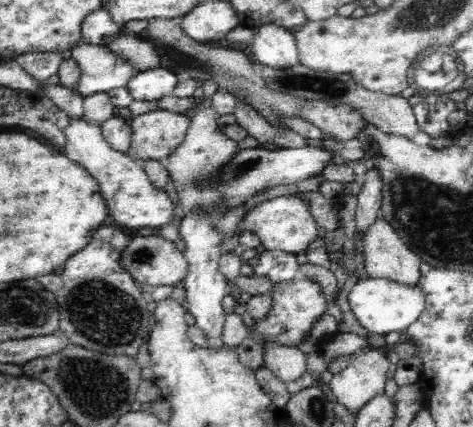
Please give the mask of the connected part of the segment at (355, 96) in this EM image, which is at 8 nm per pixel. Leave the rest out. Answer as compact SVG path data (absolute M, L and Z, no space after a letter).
M299 63L293 67L277 69L269 66L260 67L261 77L267 87L273 91L288 93L293 97L304 97L309 100L323 100L332 104L347 104L357 109L367 122L371 122L380 130L412 140L419 131L412 106L408 102L408 94L387 95L365 89L361 84L353 81L349 74L332 74L323 70L314 70Z

